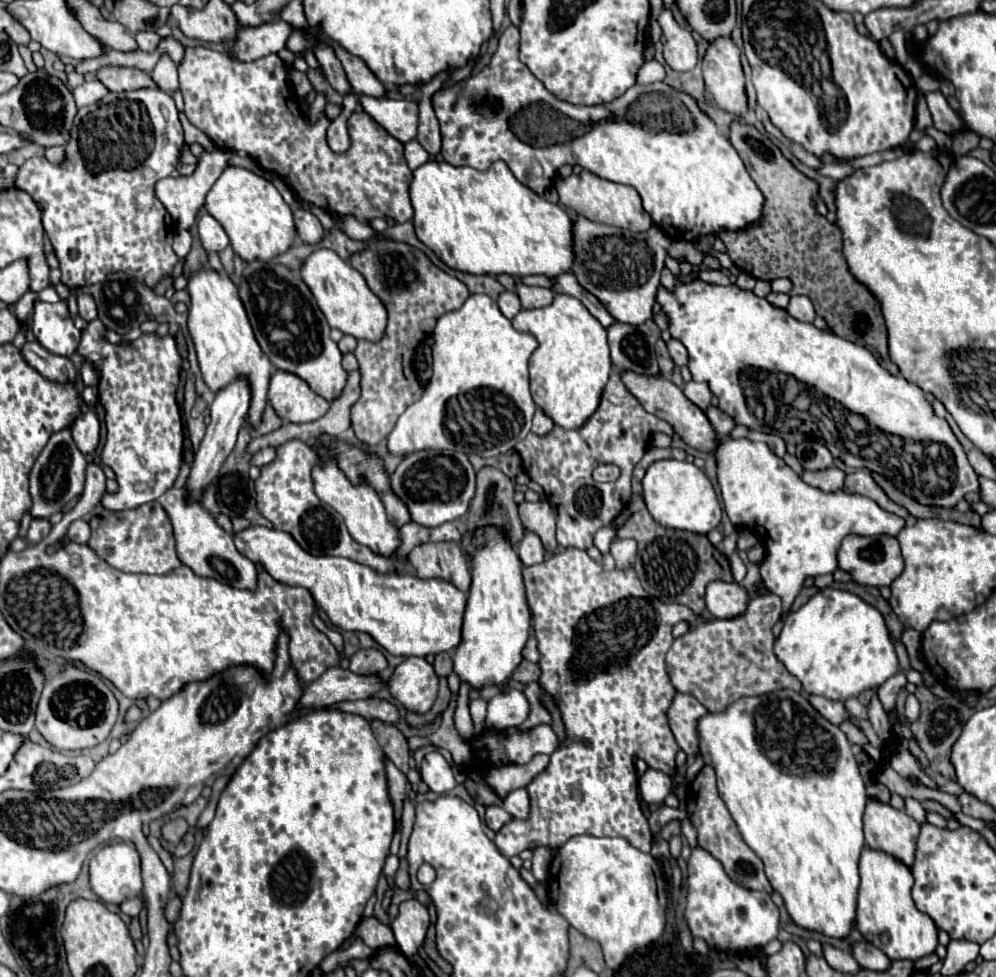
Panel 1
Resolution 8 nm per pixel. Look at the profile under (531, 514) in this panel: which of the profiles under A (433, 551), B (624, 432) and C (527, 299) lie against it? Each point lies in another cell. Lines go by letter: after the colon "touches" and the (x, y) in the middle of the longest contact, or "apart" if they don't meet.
A: apart
B: touches (556, 521)
C: apart

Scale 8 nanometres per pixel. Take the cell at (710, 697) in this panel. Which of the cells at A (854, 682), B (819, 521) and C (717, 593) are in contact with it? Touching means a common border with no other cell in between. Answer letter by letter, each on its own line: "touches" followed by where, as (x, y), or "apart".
A: touches (785, 667)
B: touches (778, 597)
C: touches (732, 616)

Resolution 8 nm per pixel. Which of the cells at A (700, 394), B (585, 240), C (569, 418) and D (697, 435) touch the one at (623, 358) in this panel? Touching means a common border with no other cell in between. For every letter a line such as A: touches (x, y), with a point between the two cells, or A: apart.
A: apart
B: touches (632, 324)
C: touches (608, 348)
D: touches (639, 373)

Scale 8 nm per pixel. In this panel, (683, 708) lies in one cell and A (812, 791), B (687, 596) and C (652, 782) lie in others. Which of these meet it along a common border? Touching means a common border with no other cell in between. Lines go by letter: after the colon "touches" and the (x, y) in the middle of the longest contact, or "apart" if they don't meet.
A: touches (697, 731)
B: apart
C: apart

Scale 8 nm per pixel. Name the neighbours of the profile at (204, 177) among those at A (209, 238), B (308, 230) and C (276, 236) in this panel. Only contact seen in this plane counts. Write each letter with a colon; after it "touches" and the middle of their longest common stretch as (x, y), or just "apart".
A: touches (198, 216)
B: apart
C: touches (211, 186)

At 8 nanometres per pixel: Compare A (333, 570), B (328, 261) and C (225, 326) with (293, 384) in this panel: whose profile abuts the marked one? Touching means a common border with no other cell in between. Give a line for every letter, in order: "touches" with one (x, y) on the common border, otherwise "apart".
A: apart
B: apart
C: touches (268, 386)

